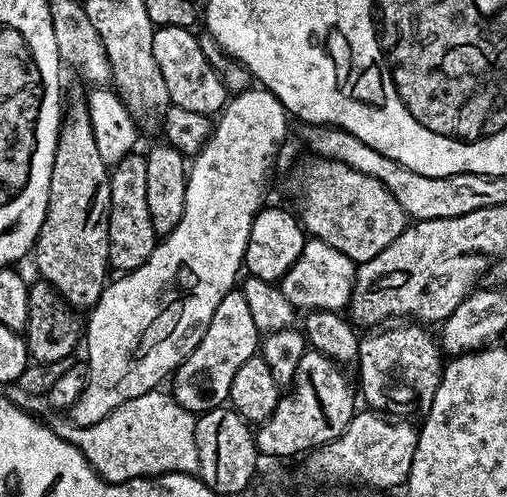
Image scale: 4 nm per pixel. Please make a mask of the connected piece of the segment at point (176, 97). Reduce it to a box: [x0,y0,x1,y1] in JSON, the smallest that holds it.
[151,26,227,117]

